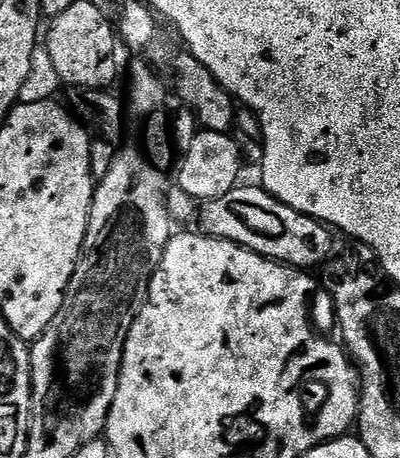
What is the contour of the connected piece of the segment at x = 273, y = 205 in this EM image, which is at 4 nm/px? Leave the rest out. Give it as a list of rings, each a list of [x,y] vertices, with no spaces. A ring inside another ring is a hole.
[[[242,184],[224,196],[209,199],[201,207],[201,222],[201,233],[211,238],[223,238],[269,258],[271,262],[297,266],[307,272],[313,271],[313,266],[321,267],[331,257],[330,249],[334,246],[335,235],[331,227],[316,218],[309,218],[307,214],[296,212],[258,184]]]

